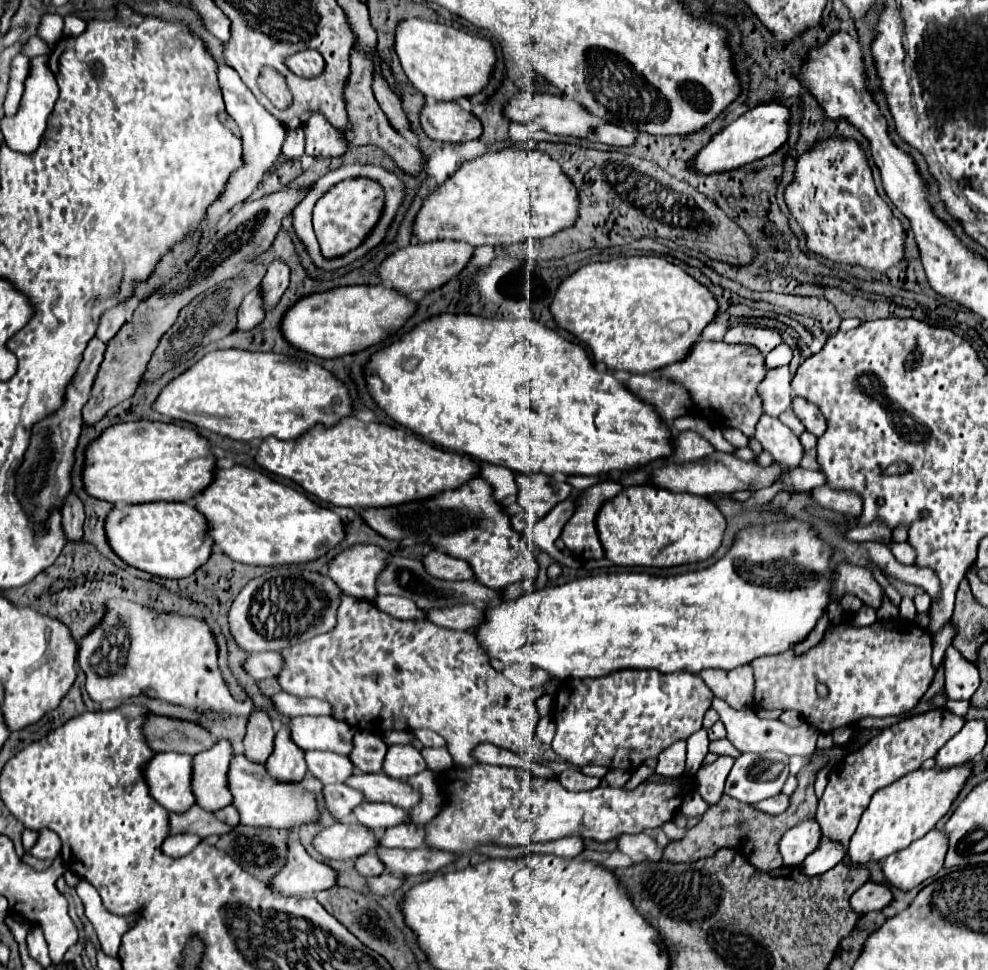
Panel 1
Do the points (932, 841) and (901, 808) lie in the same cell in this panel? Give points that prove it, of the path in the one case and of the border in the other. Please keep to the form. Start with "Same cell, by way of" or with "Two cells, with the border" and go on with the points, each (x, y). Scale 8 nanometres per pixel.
Two cells, with the border (880, 862), (887, 858), (887, 856), (891, 856), (891, 854), (906, 848), (911, 842), (922, 838), (929, 830), (934, 829)

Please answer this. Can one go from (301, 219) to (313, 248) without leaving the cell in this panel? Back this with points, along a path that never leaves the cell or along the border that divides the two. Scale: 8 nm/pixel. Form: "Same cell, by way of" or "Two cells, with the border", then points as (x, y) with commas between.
Same cell, by way of (305, 234)

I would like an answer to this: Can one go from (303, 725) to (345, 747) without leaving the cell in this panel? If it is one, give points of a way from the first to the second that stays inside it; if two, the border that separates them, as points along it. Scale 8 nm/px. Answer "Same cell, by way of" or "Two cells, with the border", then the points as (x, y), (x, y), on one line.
Same cell, by way of (315, 741)

